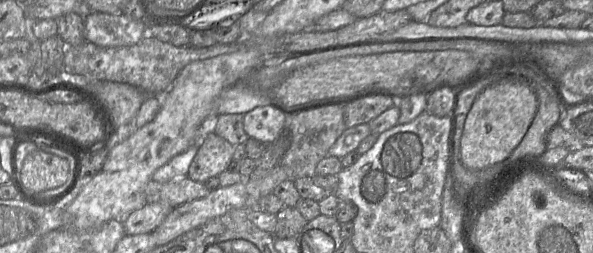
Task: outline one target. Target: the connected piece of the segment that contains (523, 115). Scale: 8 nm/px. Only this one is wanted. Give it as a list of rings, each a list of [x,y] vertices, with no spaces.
[[[502,80],[485,88],[475,99],[466,115],[461,136],[461,167],[465,174],[480,171],[506,160],[522,141],[538,109],[538,100],[528,83]]]

